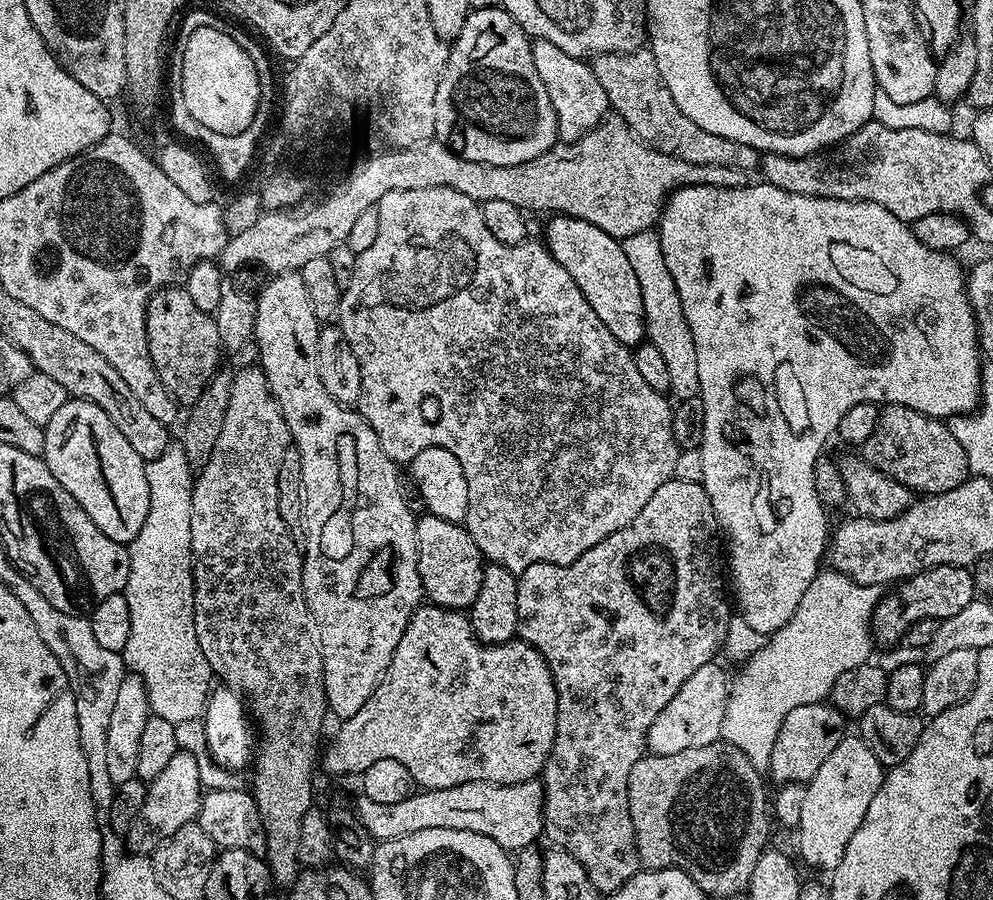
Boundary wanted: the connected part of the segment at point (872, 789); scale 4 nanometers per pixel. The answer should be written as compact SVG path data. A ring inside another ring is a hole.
M845 735L844 740L834 746L830 758L822 762L818 774L814 774L814 778L808 781L806 799L802 801L802 818L798 829L800 856L810 867L824 872L820 874L831 874L838 862L842 862L842 854L846 854L846 846L850 846L854 830L862 826L862 818L866 818L866 810L870 810L870 802L874 802L874 794L878 794L885 775L884 765L878 762L878 758L874 758L874 754L870 754L870 746L866 746L866 742L860 739L859 735Z

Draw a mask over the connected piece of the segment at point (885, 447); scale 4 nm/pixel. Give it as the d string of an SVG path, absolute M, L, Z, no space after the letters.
M885 404L880 408L878 424L874 426L874 434L870 434L870 438L866 438L866 442L862 445L862 455L875 468L902 482L916 494L937 496L939 492L954 490L970 476L966 450L958 446L958 438L954 438L947 423L934 416L924 416L918 410L910 410L901 404Z

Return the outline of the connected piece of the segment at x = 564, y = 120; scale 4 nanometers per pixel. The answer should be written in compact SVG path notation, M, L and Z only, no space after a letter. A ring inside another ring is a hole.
M536 40L532 46L532 53L534 70L538 70L538 78L542 78L546 94L550 94L550 102L554 106L559 139L571 142L595 130L604 117L609 115L610 105L606 98L606 90L602 90L602 82L598 82L591 63L587 59L566 54L558 50L554 42L545 40Z

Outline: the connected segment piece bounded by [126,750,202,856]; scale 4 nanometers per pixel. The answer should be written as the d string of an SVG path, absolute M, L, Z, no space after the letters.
M177 750L170 762L162 766L162 774L148 784L146 802L142 802L142 810L138 810L138 818L130 822L130 830L126 834L127 851L138 856L155 852L162 842L171 838L174 830L182 830L182 826L199 817L201 795L199 762L190 753Z

